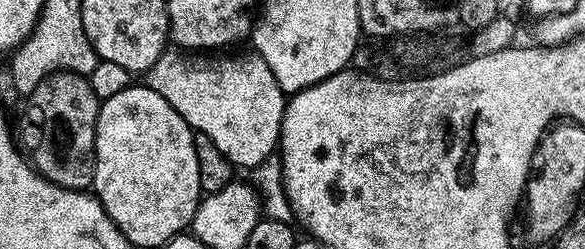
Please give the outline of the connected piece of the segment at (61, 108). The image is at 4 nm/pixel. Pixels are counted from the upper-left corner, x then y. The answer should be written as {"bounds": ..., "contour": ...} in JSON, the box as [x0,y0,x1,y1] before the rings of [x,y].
{"bounds":[21,71,101,191],"contour":[[[55,71],[52,75],[46,75],[46,77],[35,87],[35,91],[29,97],[28,103],[31,104],[28,105],[27,112],[23,115],[23,139],[21,135],[21,143],[25,151],[25,146],[27,146],[28,152],[26,151],[26,154],[29,156],[31,166],[34,167],[39,174],[45,176],[49,182],[56,183],[62,187],[68,187],[74,191],[82,191],[90,188],[95,181],[95,130],[97,129],[97,117],[99,116],[101,99],[100,96],[95,96],[95,91],[91,88],[91,82],[92,80],[90,78],[81,76],[75,71]]]}

